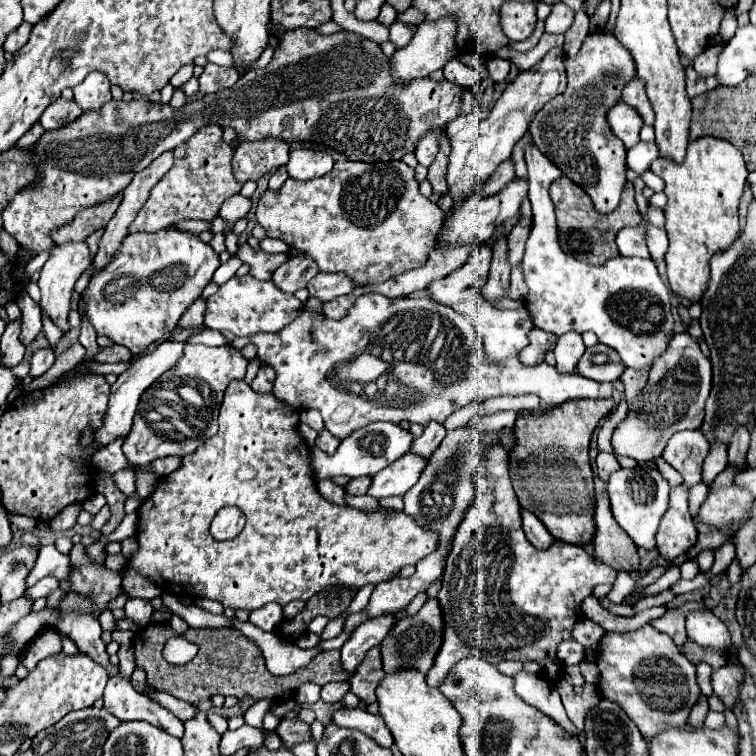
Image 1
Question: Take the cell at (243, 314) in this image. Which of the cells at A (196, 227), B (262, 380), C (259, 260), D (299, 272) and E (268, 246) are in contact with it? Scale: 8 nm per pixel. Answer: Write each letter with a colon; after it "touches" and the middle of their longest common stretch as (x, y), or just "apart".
A: apart
B: apart
C: touches (257, 278)
D: touches (280, 289)
E: apart

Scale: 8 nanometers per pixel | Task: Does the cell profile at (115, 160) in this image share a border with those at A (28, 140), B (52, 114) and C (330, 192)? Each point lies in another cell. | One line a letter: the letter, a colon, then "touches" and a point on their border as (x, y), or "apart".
A: touches (37, 140)
B: touches (65, 124)
C: touches (373, 161)

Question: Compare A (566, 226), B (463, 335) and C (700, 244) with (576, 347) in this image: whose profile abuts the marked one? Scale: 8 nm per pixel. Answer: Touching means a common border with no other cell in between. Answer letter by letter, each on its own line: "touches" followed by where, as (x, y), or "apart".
A: apart
B: touches (563, 373)
C: apart

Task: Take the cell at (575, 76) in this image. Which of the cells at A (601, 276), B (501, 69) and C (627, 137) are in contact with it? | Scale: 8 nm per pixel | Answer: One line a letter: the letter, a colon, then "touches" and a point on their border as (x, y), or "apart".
A: touches (548, 158)
B: apart
C: touches (610, 129)

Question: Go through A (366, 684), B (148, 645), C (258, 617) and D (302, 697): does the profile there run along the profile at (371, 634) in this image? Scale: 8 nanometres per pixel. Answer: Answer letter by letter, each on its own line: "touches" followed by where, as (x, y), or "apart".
A: touches (365, 656)
B: touches (341, 663)
C: apart
D: apart

